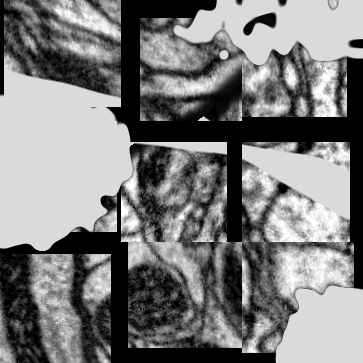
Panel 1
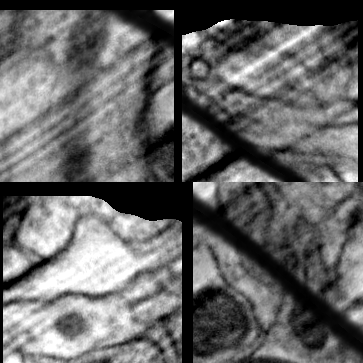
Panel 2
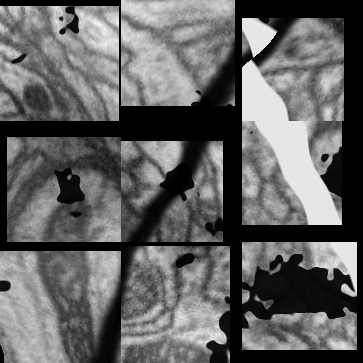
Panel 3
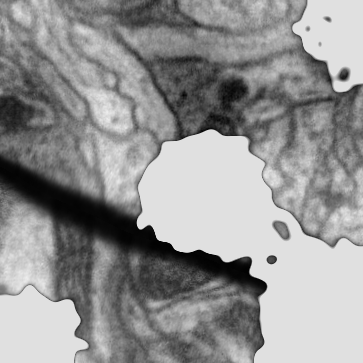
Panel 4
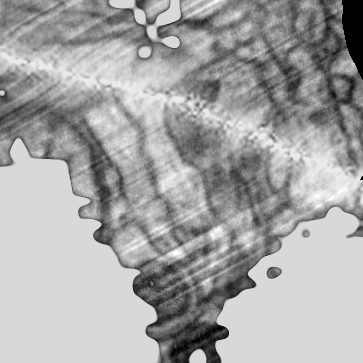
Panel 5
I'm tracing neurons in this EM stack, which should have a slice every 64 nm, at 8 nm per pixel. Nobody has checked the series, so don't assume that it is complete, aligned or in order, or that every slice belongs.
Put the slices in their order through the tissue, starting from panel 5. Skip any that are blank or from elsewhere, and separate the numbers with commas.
5, 2, 1, 3, 4

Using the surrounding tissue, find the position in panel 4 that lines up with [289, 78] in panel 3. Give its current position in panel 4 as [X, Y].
[284, 114]

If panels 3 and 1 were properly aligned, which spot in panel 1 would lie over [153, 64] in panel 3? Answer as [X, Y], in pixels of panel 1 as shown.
[166, 107]

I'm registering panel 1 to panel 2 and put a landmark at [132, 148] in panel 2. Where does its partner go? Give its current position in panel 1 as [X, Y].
[75, 314]

